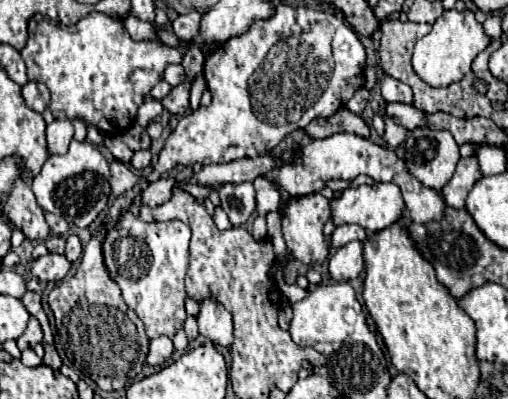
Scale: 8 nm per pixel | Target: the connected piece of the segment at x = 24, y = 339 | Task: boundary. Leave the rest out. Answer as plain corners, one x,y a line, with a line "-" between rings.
30,317
30,323
26,327
26,331
18,337
18,349
24,351
24,349
30,349
34,345
38,345
42,341
42,327
38,323
36,317

